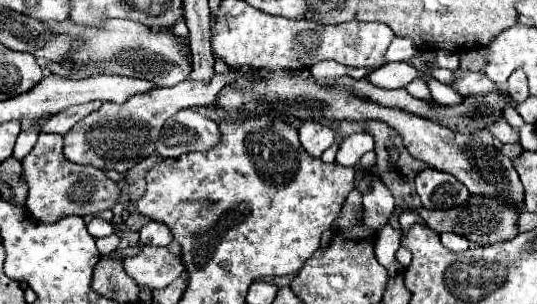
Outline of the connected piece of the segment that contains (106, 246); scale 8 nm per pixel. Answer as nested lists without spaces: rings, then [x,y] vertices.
[[[113,233],[113,235],[109,235],[109,237],[97,239],[97,249],[99,249],[99,253],[101,253],[101,255],[107,255],[107,253],[115,251],[115,249],[117,249],[117,245],[119,245],[119,237],[117,237],[115,233]]]

